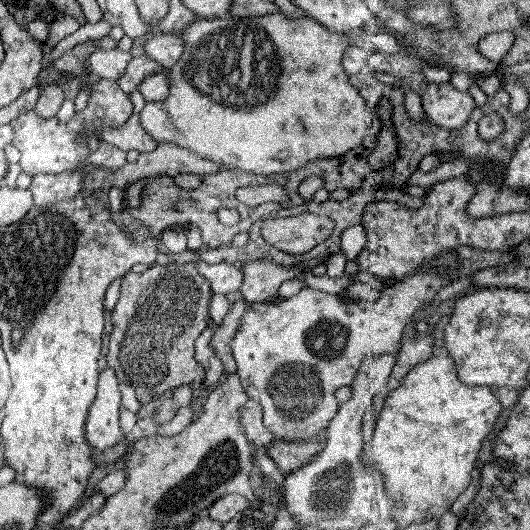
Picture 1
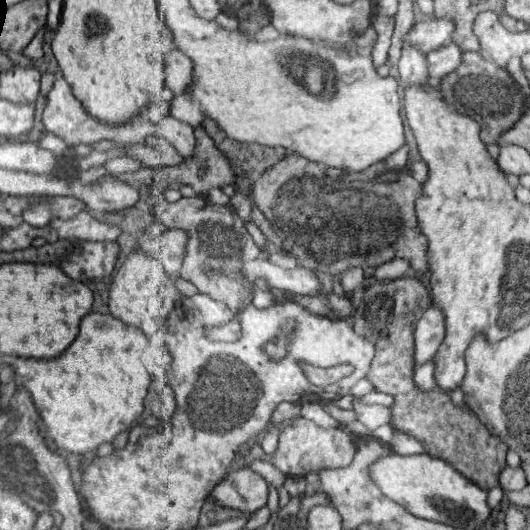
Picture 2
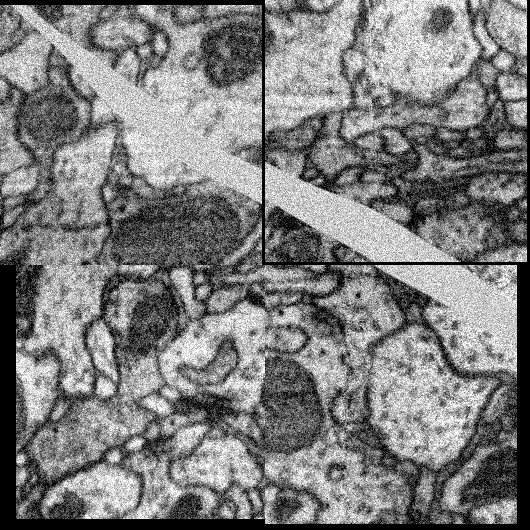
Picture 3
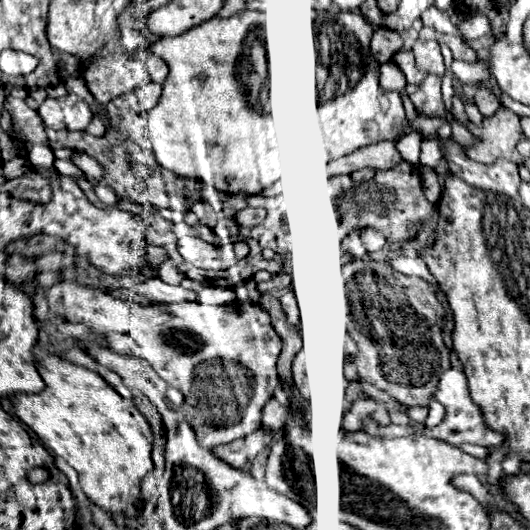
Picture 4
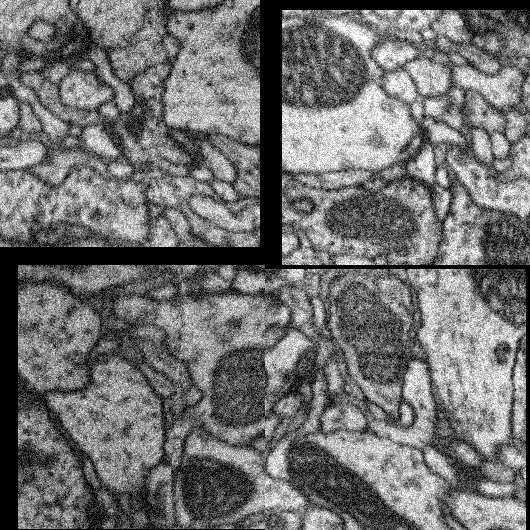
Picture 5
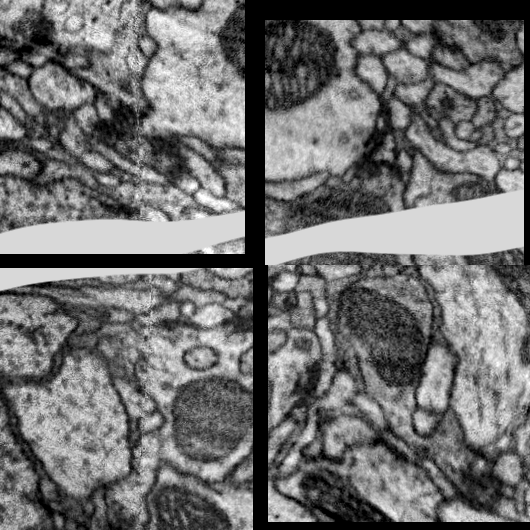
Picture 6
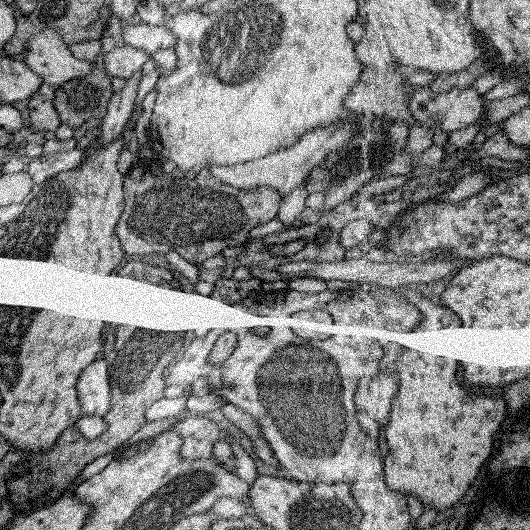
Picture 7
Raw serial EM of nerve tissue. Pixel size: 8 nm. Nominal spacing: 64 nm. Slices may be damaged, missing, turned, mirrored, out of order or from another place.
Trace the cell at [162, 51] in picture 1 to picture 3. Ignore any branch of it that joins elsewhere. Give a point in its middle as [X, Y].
[116, 34]

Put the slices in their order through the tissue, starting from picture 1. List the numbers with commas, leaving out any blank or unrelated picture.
1, 4, 5, 6, 7, 3, 2

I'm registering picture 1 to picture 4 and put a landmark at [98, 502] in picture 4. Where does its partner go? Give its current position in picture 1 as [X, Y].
[449, 496]

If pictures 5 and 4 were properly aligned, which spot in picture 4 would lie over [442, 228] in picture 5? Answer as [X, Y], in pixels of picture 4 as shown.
[437, 209]

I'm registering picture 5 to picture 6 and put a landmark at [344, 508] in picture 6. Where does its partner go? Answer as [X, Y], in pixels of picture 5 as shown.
[336, 488]

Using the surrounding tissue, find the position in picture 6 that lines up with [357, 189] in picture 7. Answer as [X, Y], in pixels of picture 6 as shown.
[148, 175]

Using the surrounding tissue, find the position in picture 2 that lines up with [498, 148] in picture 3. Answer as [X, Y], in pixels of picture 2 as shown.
[41, 166]

